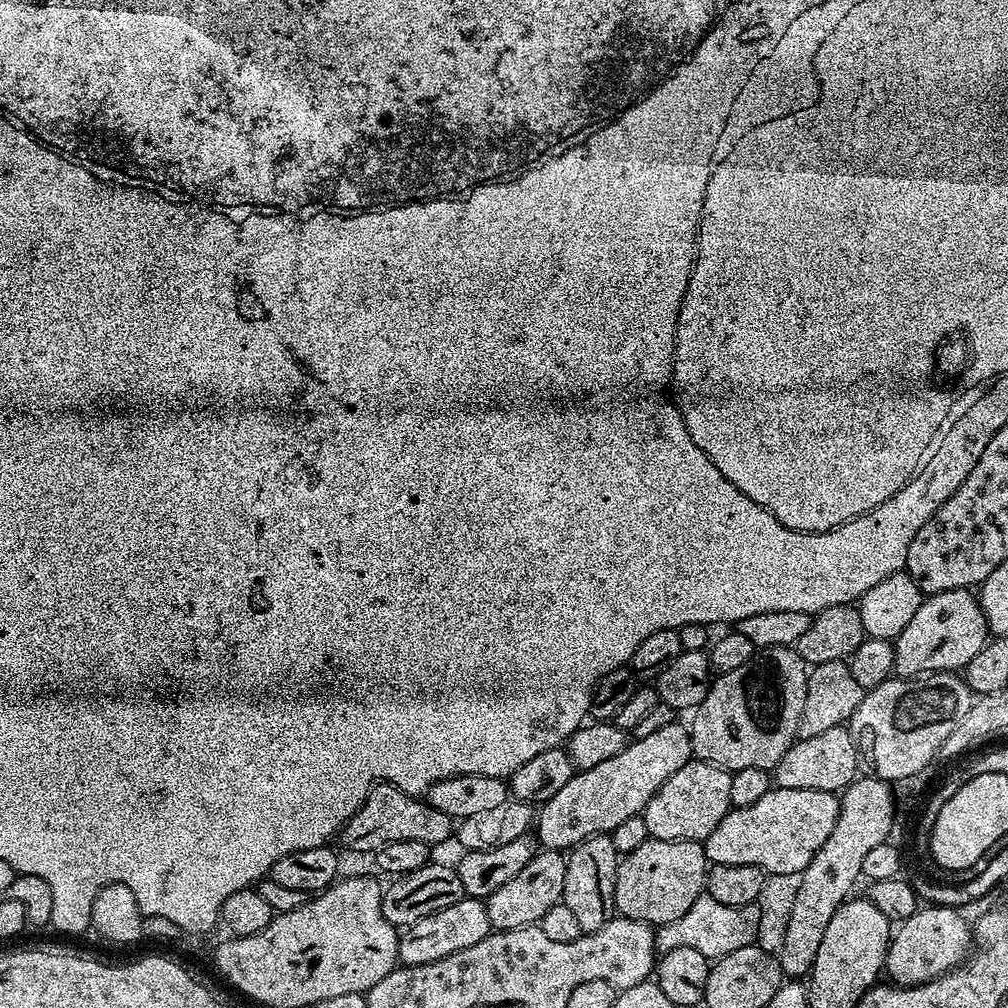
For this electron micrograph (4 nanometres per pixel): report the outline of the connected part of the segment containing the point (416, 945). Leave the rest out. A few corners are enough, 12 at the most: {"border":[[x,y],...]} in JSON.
{"border":[[461,898],[399,933],[404,966],[438,962],[493,929]]}

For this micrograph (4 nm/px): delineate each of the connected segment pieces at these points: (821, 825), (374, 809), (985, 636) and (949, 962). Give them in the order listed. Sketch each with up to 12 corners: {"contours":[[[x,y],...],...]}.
{"contours":[[[771,788],[702,842],[709,865],[803,872],[840,796]],[[377,782],[338,833],[339,847],[375,854],[386,842],[429,846],[452,817]],[[975,591],[928,596],[895,638],[896,676],[959,673],[990,639]],[[952,908],[917,910],[895,929],[893,985],[963,964],[974,932]]]}

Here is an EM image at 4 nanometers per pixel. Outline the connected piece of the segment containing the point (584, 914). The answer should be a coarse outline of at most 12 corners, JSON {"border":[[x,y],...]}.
{"border":[[589,836],[565,857],[561,903],[583,933],[615,909],[620,854]]}

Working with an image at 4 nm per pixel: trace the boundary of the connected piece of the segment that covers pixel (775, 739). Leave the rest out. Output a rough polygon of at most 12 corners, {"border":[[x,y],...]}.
{"border":[[757,650],[691,713],[693,757],[775,769],[798,739],[810,665]]}

